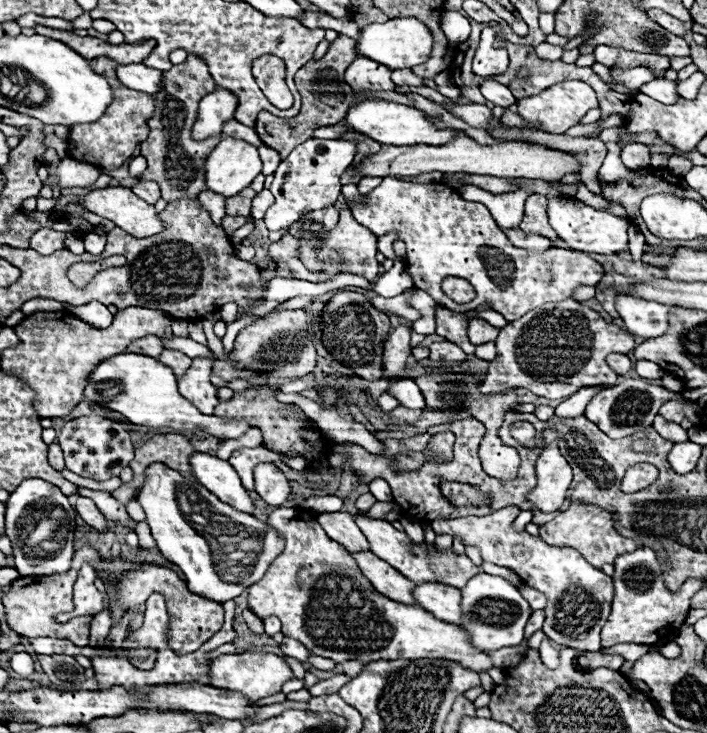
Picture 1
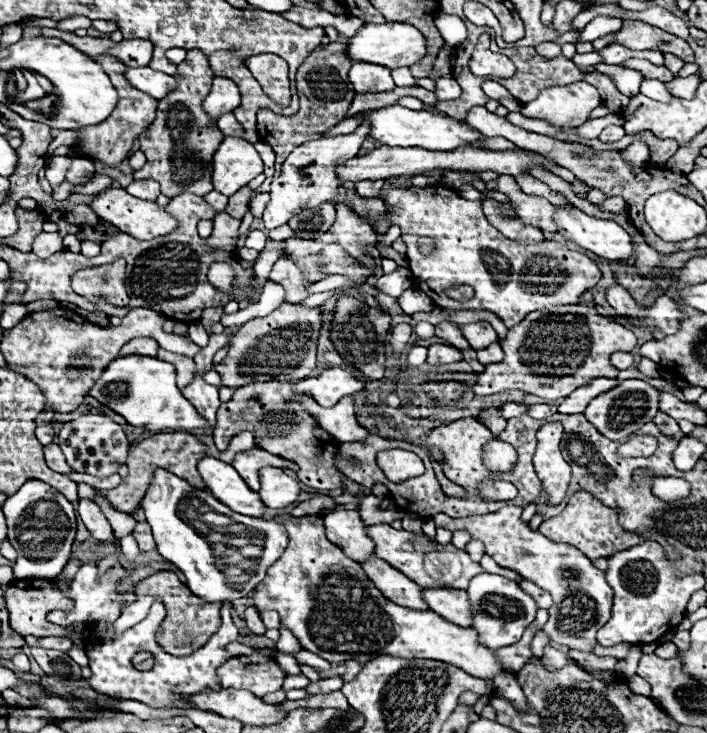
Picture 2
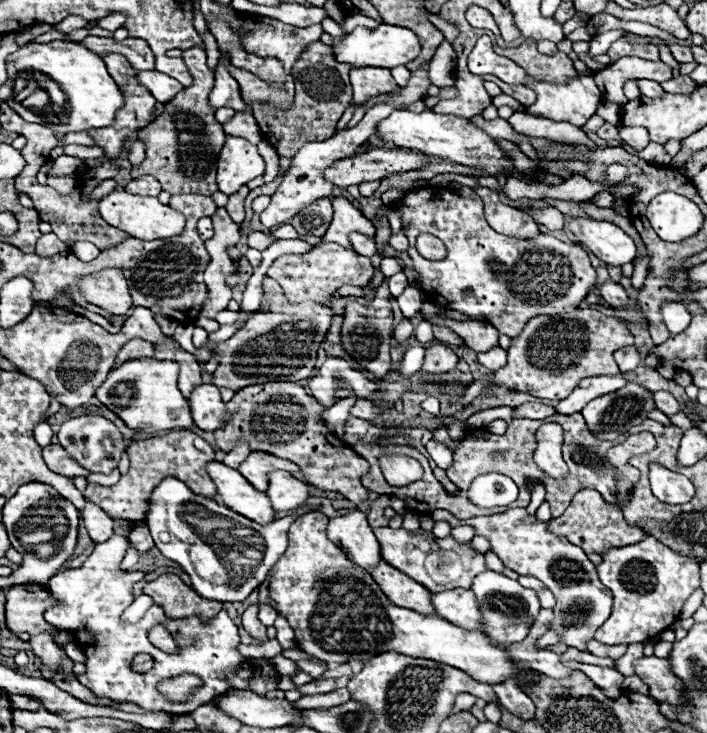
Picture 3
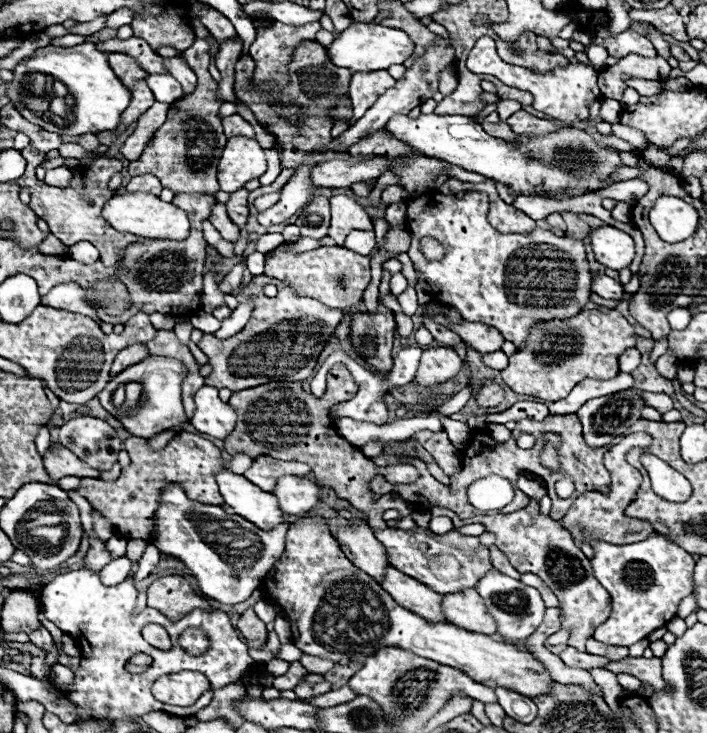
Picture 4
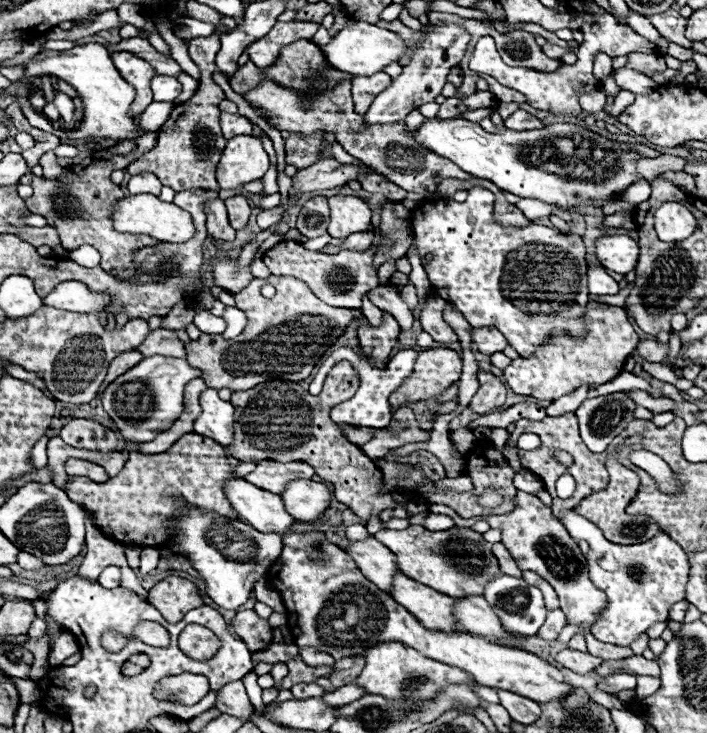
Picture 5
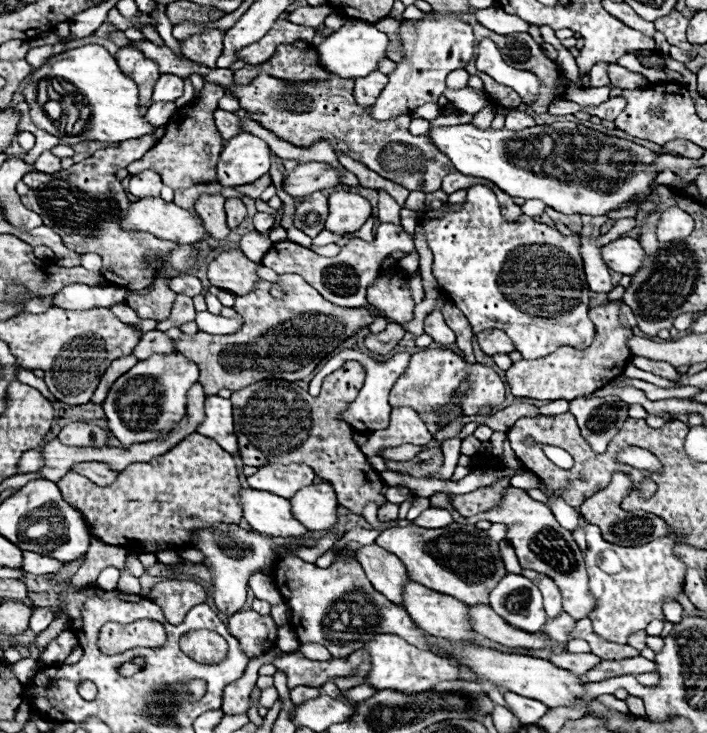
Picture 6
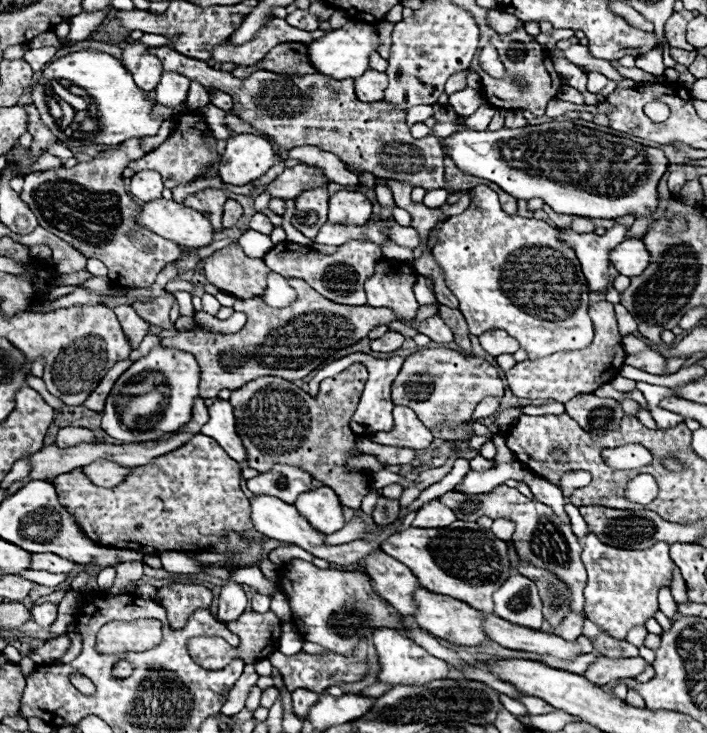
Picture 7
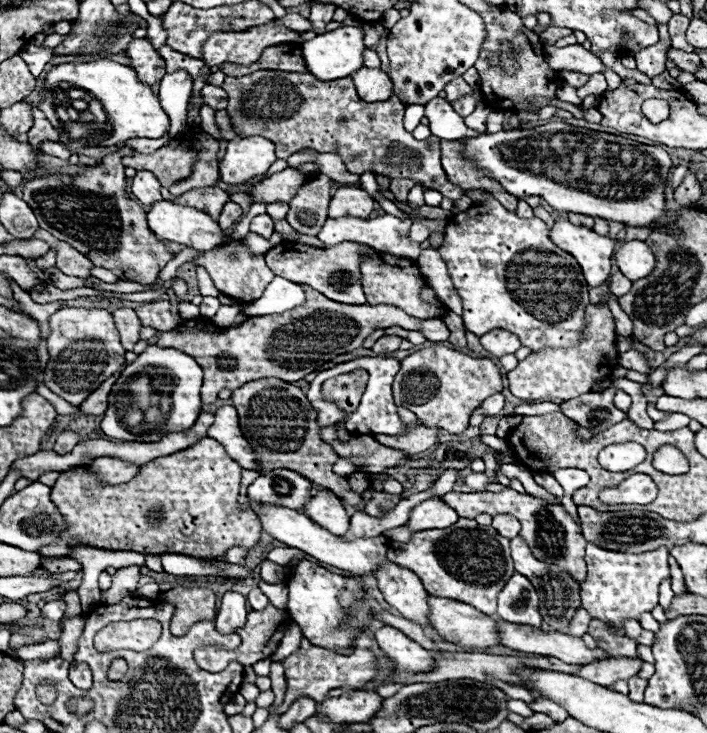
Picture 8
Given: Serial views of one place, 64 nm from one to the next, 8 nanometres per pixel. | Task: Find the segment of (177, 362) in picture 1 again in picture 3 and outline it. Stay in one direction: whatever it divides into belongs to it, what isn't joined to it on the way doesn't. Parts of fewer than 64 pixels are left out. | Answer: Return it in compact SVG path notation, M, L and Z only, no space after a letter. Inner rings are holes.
M156 344L156 358L176 360L180 364L180 382L178 382L178 388L182 390L182 394L186 396L186 400L190 398L192 390L202 384L200 364L194 360L194 356L190 352L184 352L184 350L166 350L164 346L158 348L158 344Z

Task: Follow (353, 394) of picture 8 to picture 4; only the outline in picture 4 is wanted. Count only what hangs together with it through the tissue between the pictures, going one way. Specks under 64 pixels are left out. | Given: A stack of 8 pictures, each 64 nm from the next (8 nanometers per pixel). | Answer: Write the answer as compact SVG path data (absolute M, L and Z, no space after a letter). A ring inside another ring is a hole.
M336 364L328 374L328 386L322 398L304 392L298 382L268 382L234 392L228 404L236 410L238 422L228 440L224 440L224 450L232 456L274 456L278 460L306 462L312 466L314 480L320 486L330 486L340 500L350 502L366 518L376 502L370 482L374 476L382 474L382 468L364 456L360 448L346 442L330 418L330 406L350 400L356 394L356 388L348 368Z

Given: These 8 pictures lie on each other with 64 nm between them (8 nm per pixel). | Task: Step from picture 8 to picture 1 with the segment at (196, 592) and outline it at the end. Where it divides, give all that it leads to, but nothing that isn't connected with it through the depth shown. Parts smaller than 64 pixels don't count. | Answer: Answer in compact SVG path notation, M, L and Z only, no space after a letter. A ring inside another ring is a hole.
M144 566L142 570L124 574L116 586L116 598L124 610L132 610L142 600L146 600L152 592L158 592L166 598L168 614L170 614L169 640L171 649L178 655L196 651L204 644L204 640L208 640L214 632L218 632L222 628L222 620L224 620L222 606L212 600L204 600L202 596L196 596L194 592L188 592L186 584L170 568Z

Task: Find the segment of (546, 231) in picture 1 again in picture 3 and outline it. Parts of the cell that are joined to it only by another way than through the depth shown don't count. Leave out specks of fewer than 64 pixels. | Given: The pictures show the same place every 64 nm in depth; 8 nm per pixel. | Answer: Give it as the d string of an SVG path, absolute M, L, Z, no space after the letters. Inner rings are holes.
M544 208L544 210L524 210L532 214L532 218L538 224L544 224L548 230L560 230L564 226L564 214L558 212L556 208Z

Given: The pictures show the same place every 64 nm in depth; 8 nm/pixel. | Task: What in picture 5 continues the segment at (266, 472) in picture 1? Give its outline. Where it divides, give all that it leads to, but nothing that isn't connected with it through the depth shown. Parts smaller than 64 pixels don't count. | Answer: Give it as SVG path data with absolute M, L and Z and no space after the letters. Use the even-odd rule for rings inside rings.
M294 480L282 494L284 506L290 516L304 524L326 522L328 508L332 504L332 492L326 484L314 480Z

